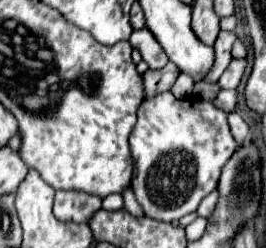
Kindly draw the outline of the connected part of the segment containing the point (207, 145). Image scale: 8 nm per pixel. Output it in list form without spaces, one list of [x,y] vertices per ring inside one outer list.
[[[170,91],[146,99],[138,109],[138,121],[130,133],[130,151],[136,161],[132,191],[136,201],[144,207],[146,217],[172,223],[194,213],[200,201],[216,189],[220,171],[236,147],[228,125],[228,113],[214,107],[210,101],[198,101],[194,97],[178,99]]]

